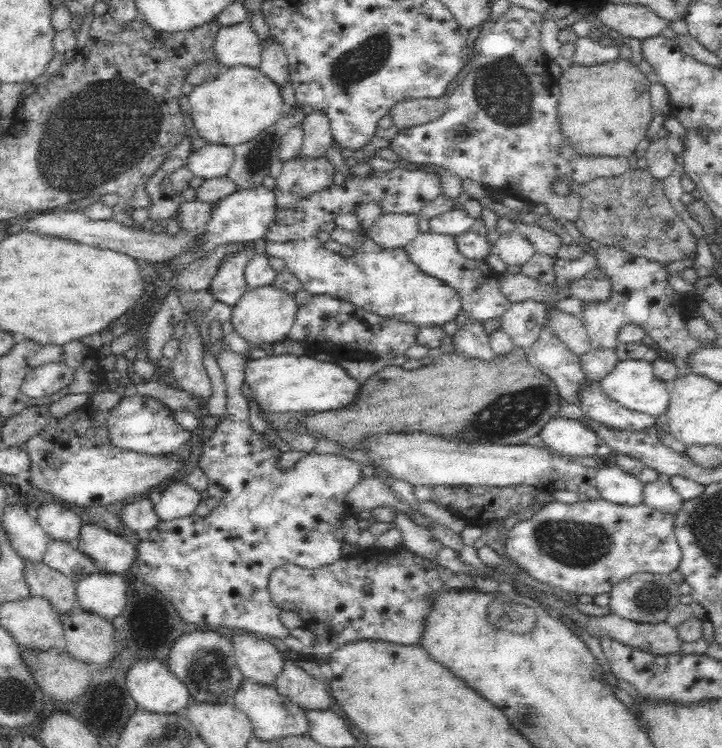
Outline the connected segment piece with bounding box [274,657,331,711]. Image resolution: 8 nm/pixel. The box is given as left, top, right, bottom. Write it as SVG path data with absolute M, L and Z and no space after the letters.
M289 657L274 686L290 701L307 710L326 710L330 708L330 696L322 681L296 666Z

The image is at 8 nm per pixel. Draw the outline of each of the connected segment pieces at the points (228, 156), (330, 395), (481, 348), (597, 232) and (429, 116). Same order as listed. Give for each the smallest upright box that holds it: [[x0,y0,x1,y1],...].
[[187,143,233,179],[242,354,360,413],[453,321,498,362],[574,169,696,265],[388,95,448,129]]

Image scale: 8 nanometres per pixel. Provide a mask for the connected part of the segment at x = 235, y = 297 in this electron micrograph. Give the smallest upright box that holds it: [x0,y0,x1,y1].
[208,242,256,307]

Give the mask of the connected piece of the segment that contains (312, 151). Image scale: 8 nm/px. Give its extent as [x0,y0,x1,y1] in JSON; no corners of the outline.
[299,111,332,159]

